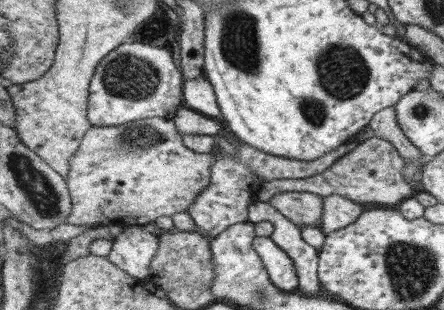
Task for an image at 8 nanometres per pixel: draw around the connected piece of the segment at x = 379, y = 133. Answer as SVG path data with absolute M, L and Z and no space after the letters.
M394 107L379 110L370 118L368 126L373 131L374 137L389 142L402 160L426 159L426 156L413 147L403 135L396 121Z

